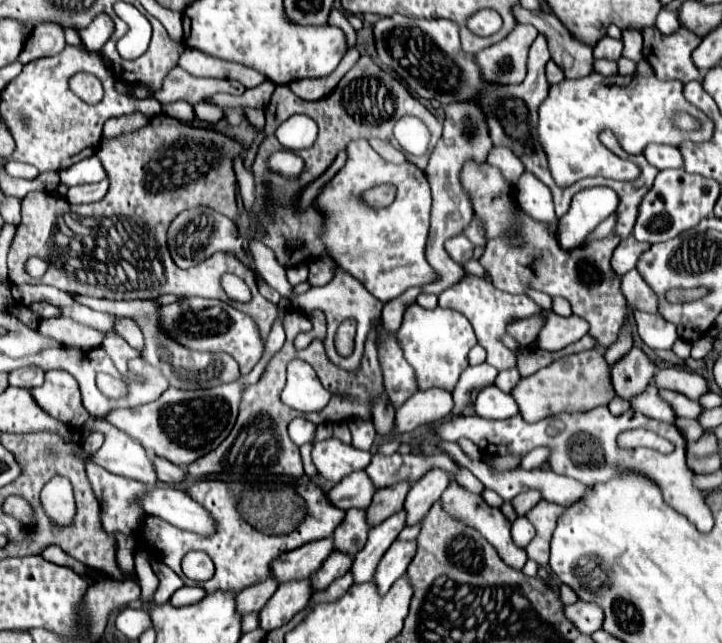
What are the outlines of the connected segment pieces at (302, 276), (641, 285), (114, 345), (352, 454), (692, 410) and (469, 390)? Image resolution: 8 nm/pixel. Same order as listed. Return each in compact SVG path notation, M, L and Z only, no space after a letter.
M297 265L291 271L287 271L287 279L291 285L299 285L301 281L307 281L307 277L309 277L307 265Z
M637 269L629 271L627 275L621 277L623 281L623 295L627 297L629 305L635 305L639 311L647 313L659 313L659 301L657 295L651 291L651 287L641 279Z
M111 333L103 341L103 349L109 353L109 357L118 369L124 367L124 364L127 365L133 357L139 357L139 353L133 347L129 347L129 343L123 337L119 337L117 333Z
M325 439L313 443L313 463L317 473L333 483L339 483L343 477L353 471L365 469L371 461L371 451L361 451L351 445L341 443L339 439Z
M659 389L659 395L667 401L671 401L671 405L675 405L675 413L679 413L679 417L689 417L689 419L699 419L699 415L703 413L703 407L697 401L691 401L671 389Z
M481 363L481 365L475 365L475 367L467 367L463 371L463 377L459 377L459 385L455 387L455 393L453 393L453 397L455 397L455 413L453 415L463 413L469 397L473 393L493 385L495 377L497 377L497 371L487 363Z

